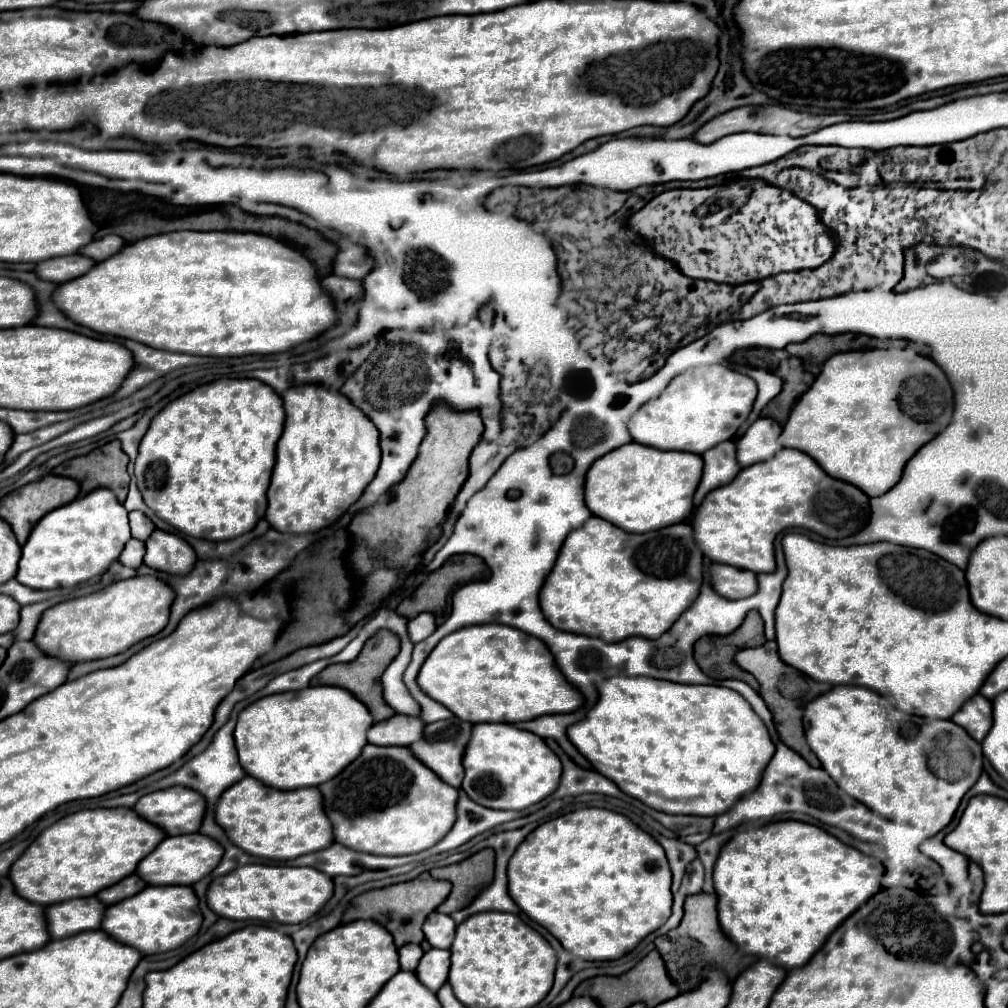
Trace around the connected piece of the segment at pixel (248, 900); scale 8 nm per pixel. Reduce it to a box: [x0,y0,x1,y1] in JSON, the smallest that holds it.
[208,865,334,923]

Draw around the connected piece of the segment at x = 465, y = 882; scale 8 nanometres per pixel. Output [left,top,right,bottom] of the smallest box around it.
[432,849,494,913]

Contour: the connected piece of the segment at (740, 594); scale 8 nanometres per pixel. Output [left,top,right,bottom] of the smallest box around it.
[710,563,758,599]

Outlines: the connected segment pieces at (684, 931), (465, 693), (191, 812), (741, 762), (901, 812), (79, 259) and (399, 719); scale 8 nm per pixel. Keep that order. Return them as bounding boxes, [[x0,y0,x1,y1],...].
[[654,893,756,993],[418,623,584,723],[134,785,206,835],[568,677,776,817],[804,685,982,835],[36,255,96,283],[368,715,426,745]]

